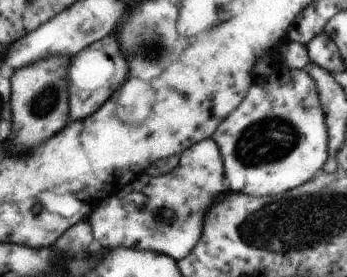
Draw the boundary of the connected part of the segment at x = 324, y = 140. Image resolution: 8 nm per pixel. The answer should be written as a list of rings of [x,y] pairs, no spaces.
[[[287,67],[281,71],[276,78],[252,85],[244,102],[220,124],[219,130],[212,136],[220,147],[225,164],[225,178],[234,193],[267,197],[288,192],[306,184],[324,170],[331,155],[327,112],[324,101],[318,96],[316,82],[305,69]]]

